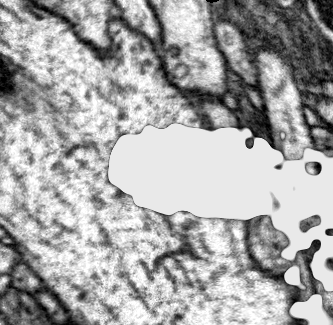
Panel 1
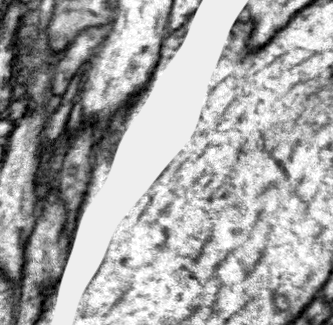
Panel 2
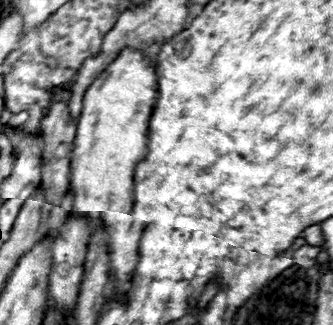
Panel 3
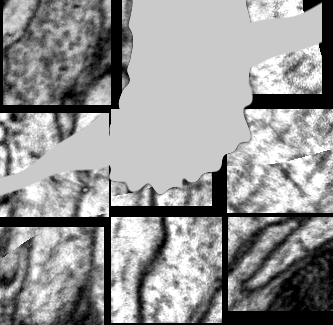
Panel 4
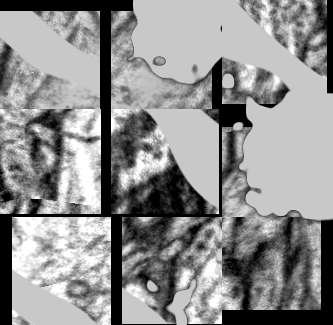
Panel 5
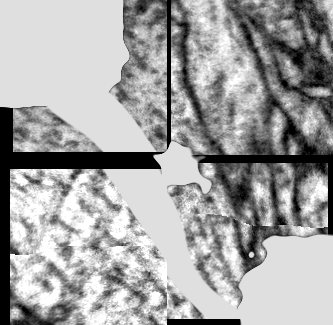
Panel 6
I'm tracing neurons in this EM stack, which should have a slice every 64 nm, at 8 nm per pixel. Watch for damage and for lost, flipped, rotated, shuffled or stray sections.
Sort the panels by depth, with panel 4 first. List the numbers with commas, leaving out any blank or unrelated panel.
4, 5, 3, 6, 2, 1

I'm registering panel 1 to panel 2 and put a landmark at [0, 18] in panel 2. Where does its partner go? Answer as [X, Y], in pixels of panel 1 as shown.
[311, 23]

